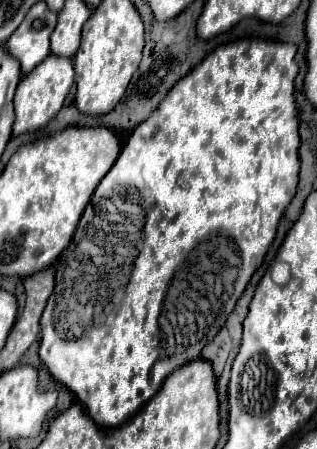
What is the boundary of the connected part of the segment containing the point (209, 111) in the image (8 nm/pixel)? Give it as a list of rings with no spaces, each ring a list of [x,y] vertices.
[[[239,39],[221,45],[219,49],[209,53],[189,75],[179,79],[175,87],[159,103],[159,107],[141,125],[135,127],[135,131],[123,145],[115,165],[97,185],[91,201],[87,203],[71,243],[57,259],[55,289],[47,301],[41,319],[39,357],[45,363],[51,377],[63,383],[76,399],[87,407],[87,413],[95,423],[101,423],[103,427],[115,427],[131,419],[159,391],[167,375],[199,359],[203,347],[211,343],[219,329],[225,325],[237,299],[245,291],[251,275],[263,263],[263,257],[277,233],[277,223],[295,195],[299,175],[299,117],[293,103],[293,79],[297,75],[297,65],[293,61],[295,51],[297,47],[293,43]]]

